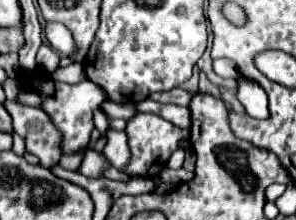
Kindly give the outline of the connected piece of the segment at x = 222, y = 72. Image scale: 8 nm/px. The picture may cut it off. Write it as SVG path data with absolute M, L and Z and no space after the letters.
M217 59L213 60L214 72L222 78L238 78L239 73L235 63L229 59Z

